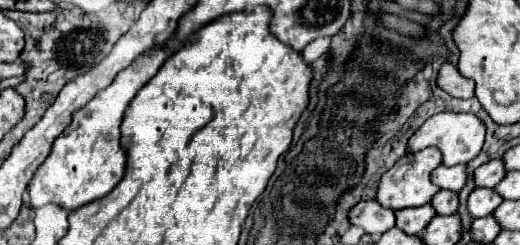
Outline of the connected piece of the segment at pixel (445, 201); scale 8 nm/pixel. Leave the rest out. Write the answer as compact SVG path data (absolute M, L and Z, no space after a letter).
M440 190L434 200L432 200L432 206L438 214L454 214L458 212L458 206L460 206L460 200L458 200L458 192L452 192L452 190Z

